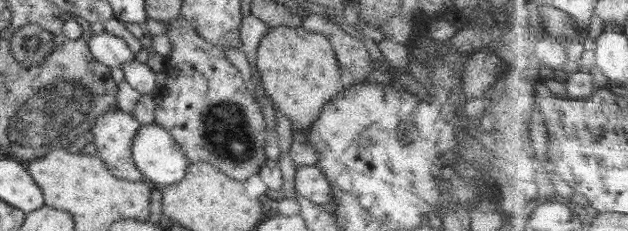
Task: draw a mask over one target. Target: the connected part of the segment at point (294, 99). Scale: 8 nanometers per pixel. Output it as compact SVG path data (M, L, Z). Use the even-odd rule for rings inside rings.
M275 26L263 38L257 48L256 66L267 96L275 108L289 118L293 140L317 123L323 106L332 102L343 90L339 75L337 53L323 34L307 32L302 26Z

